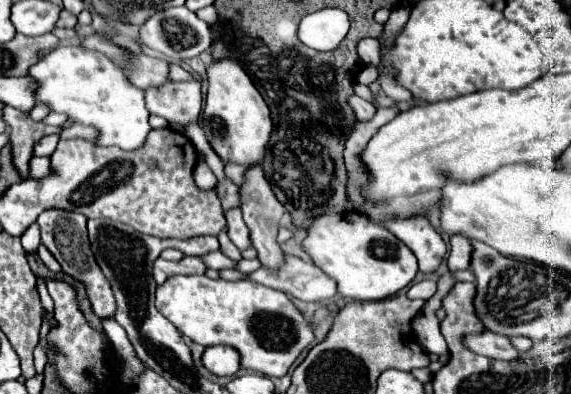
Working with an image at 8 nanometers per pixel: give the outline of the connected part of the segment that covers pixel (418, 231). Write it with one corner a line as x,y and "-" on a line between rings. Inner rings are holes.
424,216
384,218
384,228
388,228
414,252
422,272
434,272
442,264
446,244

